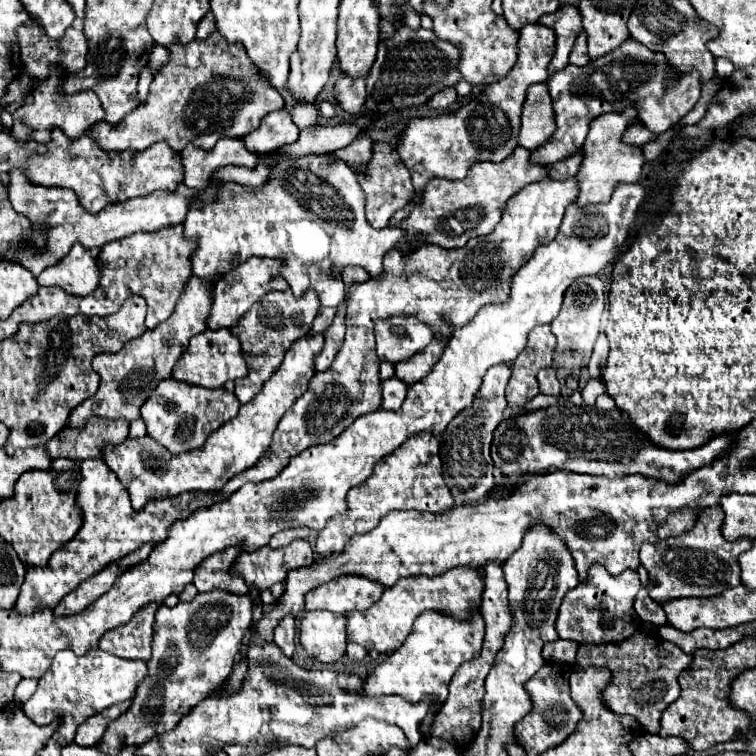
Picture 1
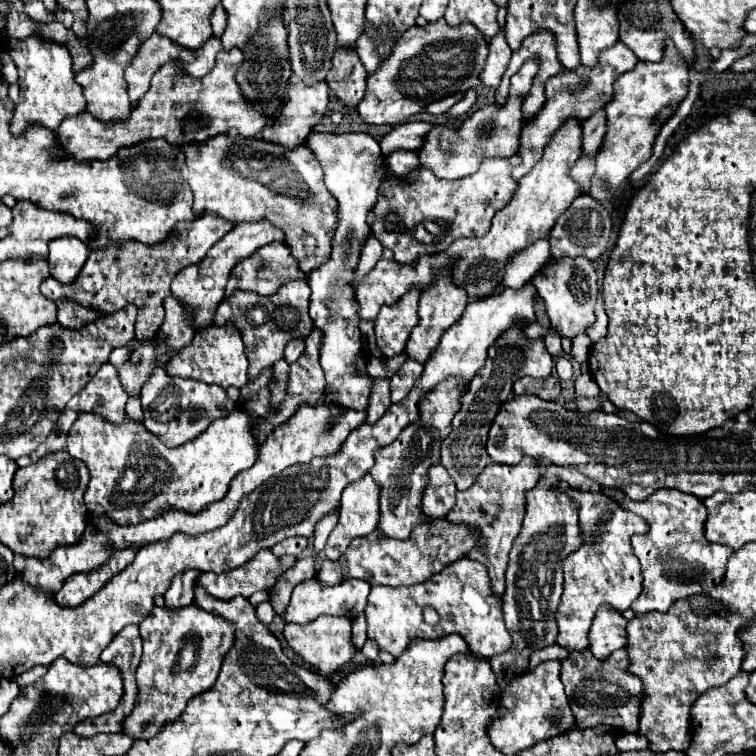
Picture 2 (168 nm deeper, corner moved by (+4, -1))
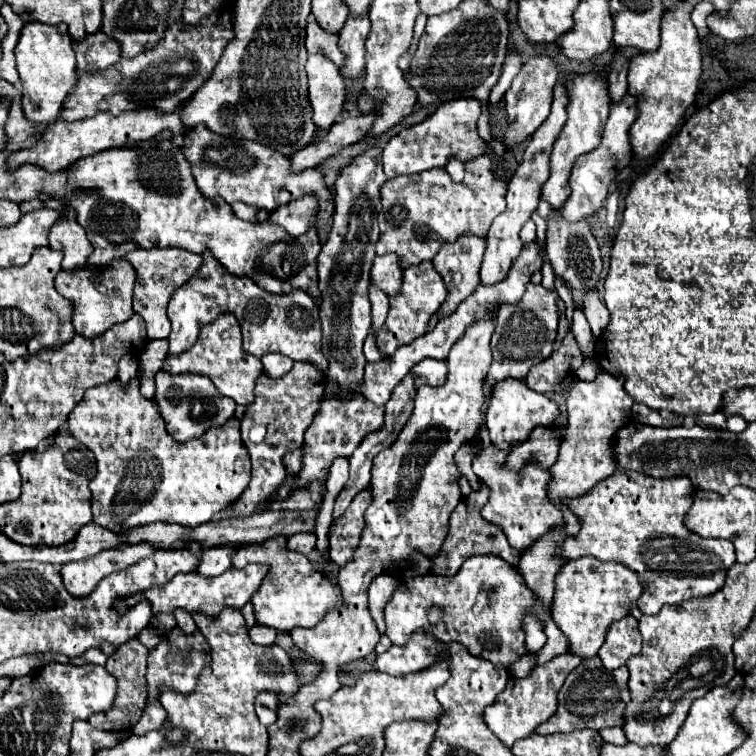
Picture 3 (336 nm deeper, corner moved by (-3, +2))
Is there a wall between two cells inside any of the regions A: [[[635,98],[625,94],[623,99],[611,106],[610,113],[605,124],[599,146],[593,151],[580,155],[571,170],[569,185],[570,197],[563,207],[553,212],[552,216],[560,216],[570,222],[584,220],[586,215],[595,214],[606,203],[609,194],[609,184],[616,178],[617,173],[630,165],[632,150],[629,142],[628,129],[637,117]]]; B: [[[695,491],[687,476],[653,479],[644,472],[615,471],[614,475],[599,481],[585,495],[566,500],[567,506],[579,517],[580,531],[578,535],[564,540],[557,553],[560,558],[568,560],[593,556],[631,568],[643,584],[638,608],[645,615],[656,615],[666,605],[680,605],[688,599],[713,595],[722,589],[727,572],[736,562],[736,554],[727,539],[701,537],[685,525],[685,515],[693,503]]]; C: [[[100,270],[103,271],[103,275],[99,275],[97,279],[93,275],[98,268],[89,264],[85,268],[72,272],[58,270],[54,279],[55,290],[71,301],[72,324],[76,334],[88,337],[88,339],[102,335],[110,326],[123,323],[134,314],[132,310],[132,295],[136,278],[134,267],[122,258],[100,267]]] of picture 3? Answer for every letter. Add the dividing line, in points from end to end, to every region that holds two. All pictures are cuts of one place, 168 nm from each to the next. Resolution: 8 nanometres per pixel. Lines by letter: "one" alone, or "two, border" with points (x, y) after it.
A: one
B: one
C: one

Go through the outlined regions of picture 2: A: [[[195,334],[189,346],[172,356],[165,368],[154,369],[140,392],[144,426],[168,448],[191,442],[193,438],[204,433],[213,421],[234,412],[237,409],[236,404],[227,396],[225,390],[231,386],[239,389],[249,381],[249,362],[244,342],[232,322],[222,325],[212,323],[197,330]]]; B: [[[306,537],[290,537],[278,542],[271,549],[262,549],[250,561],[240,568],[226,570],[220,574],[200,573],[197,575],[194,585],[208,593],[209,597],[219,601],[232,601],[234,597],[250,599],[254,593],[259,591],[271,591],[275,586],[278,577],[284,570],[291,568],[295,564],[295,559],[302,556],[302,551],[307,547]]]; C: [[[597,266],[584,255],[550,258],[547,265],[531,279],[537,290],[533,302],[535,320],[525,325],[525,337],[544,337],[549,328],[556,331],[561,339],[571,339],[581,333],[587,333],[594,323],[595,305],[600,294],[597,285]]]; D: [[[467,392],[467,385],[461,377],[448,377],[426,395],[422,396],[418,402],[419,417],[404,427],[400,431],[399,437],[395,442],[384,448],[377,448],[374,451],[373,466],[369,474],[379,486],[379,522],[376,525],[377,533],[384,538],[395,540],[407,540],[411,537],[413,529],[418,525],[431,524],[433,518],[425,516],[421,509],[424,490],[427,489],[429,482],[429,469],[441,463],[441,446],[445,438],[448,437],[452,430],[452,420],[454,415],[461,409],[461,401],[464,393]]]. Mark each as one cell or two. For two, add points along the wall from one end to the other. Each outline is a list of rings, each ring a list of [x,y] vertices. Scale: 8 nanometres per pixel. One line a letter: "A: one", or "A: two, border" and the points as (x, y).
A: two, border (165, 368), (164, 370), (169, 375), (217, 384), (224, 391)
B: two, border (271, 549), (276, 556), (288, 554), (295, 558)
C: two, border (537, 295), (543, 300), (551, 327)
D: one

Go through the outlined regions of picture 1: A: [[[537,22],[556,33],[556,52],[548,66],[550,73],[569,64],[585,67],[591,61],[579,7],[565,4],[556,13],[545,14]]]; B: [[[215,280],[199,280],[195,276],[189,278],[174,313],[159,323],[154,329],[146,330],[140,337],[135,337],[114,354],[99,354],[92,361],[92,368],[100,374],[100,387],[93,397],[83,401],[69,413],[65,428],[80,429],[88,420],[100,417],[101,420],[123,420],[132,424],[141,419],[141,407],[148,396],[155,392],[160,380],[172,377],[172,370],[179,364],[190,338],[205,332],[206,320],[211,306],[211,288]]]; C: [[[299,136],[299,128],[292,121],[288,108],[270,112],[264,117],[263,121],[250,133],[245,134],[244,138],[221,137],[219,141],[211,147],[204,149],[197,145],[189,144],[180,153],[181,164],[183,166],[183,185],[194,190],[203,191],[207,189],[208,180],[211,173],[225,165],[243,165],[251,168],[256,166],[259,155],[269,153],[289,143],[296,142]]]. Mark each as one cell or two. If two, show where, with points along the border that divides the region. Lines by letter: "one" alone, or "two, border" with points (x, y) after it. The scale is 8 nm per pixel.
A: two, border (582, 32), (577, 36), (571, 47), (568, 56), (569, 63)
B: one
C: two, border (241, 138), (240, 140), (244, 146), (258, 156)

